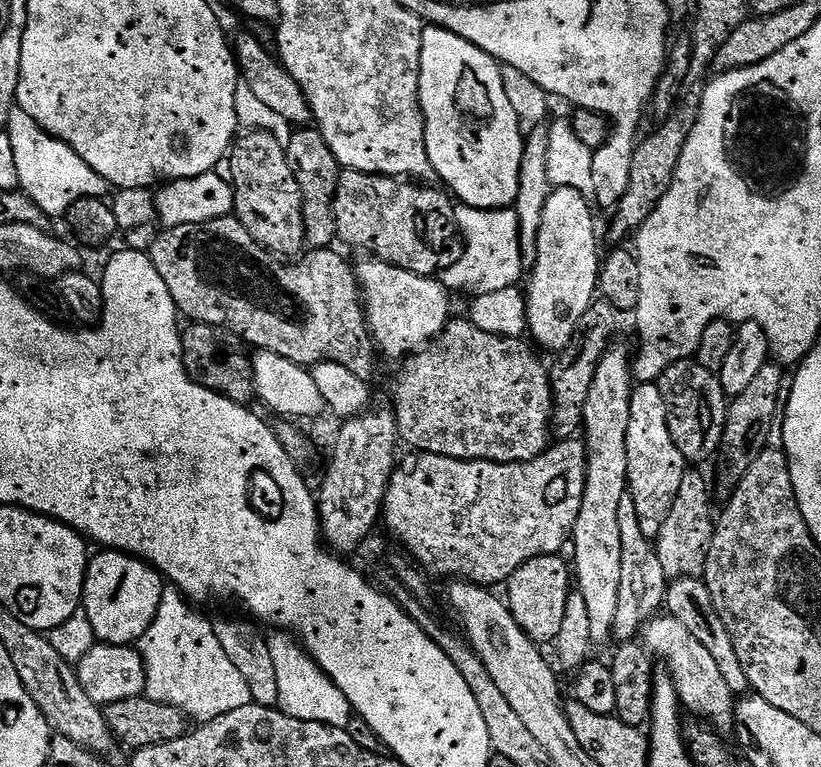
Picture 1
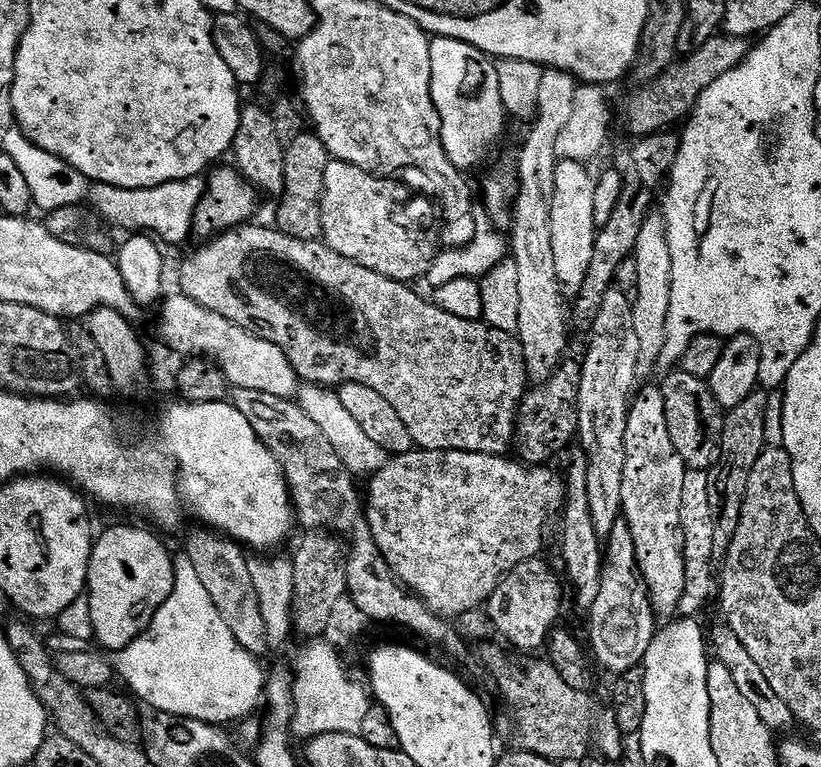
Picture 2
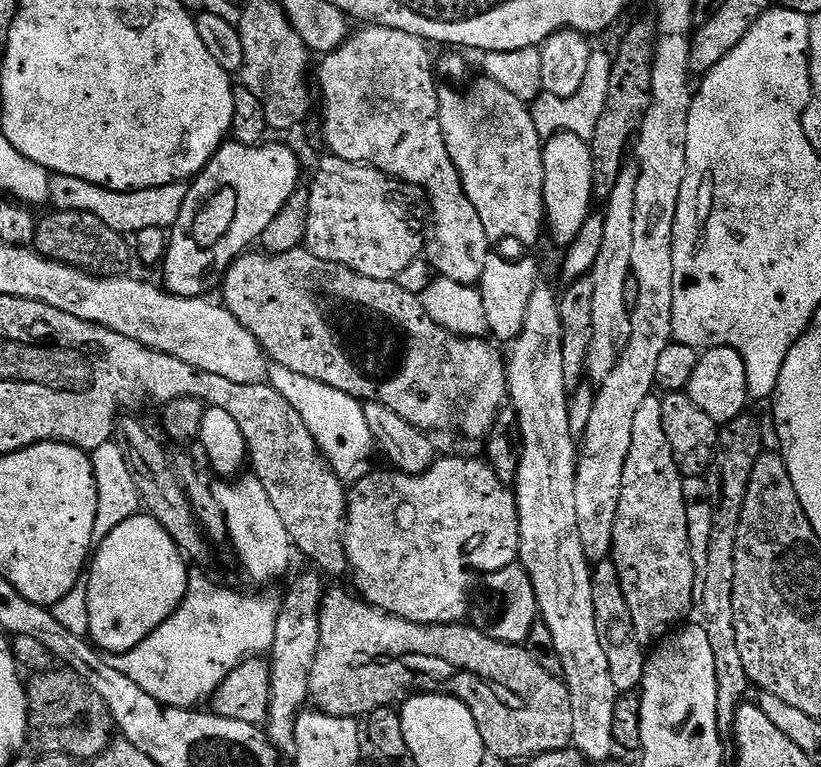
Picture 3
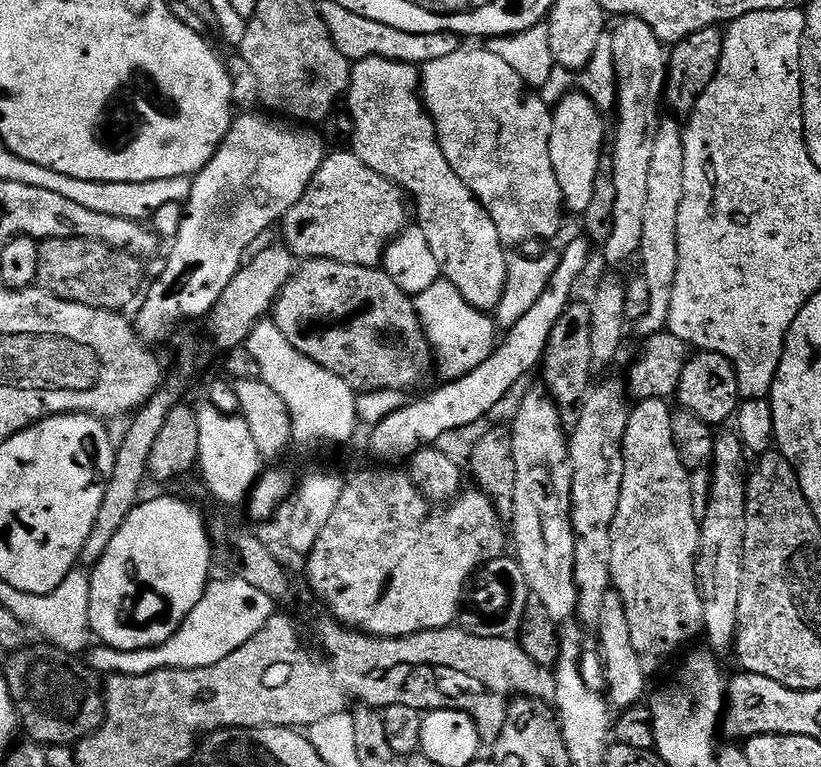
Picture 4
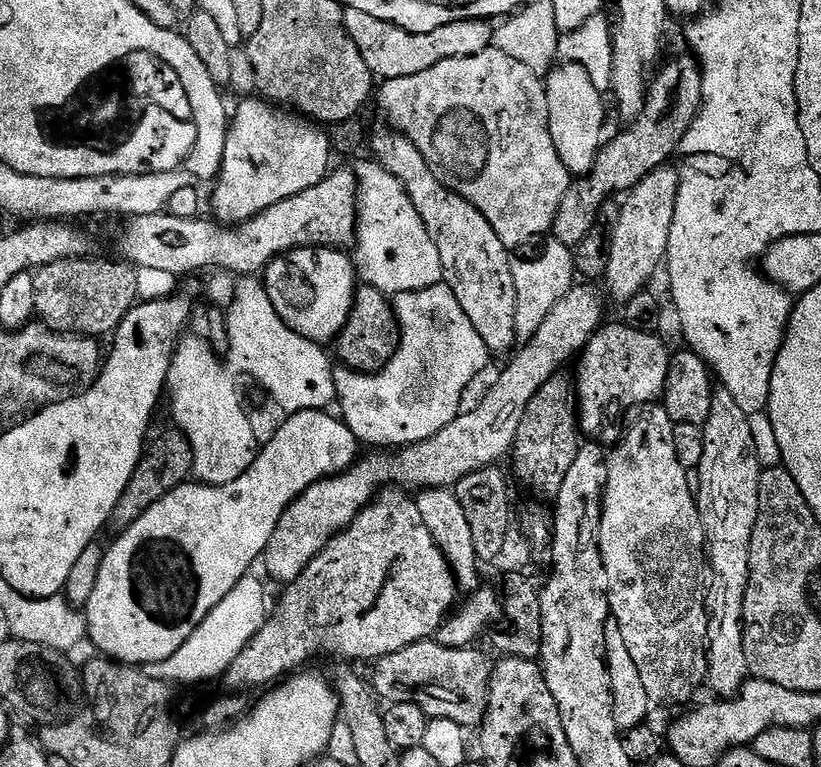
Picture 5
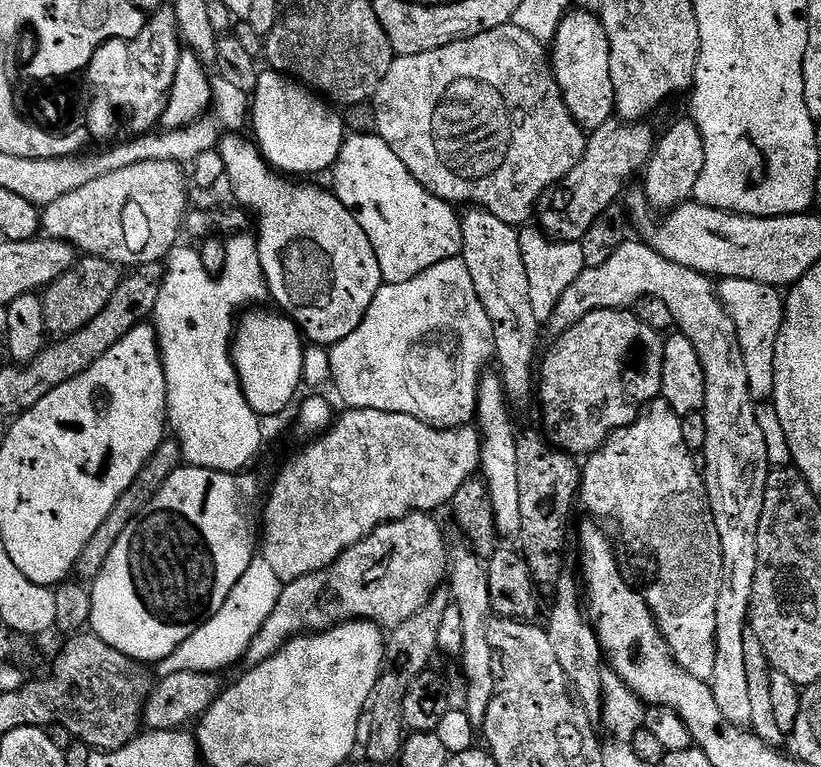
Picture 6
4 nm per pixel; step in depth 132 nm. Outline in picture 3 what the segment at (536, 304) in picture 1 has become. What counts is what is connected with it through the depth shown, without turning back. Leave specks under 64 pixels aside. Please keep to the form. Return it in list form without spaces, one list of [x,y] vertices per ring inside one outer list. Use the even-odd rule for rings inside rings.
[[[560,132],[547,137],[544,146],[544,214],[546,232],[561,246],[572,244],[590,215],[592,194],[592,160],[589,141],[575,132]]]

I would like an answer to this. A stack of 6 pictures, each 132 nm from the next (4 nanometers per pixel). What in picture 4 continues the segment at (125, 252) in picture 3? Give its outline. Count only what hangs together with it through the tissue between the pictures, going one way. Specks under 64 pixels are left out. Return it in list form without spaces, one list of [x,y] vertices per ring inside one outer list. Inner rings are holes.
[[[86,238],[41,240],[38,243],[36,284],[59,300],[123,313],[140,288],[140,264],[137,257],[112,249],[101,241]]]

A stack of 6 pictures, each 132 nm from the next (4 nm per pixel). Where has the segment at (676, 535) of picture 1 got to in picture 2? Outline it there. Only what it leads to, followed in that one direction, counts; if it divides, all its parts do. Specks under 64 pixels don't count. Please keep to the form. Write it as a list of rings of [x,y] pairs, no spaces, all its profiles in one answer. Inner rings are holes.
[[[687,469],[683,476],[682,506],[679,508],[679,520],[684,552],[684,577],[686,586],[679,599],[677,615],[685,619],[693,619],[705,606],[711,592],[714,592],[714,524],[713,511],[710,510],[709,476],[704,470]]]

